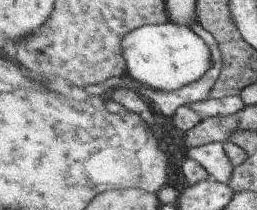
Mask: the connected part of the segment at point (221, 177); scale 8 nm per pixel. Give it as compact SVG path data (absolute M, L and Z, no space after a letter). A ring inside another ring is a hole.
M213 143L187 150L187 158L202 164L211 179L229 184L234 174L234 164L225 150L224 143Z

